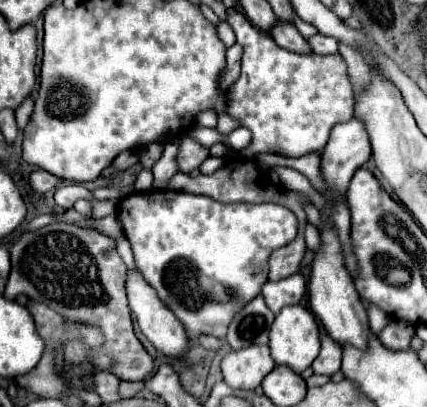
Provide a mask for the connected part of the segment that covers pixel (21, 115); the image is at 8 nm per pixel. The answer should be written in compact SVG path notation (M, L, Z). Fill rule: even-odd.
M28 98L26 104L22 104L18 110L16 110L16 120L18 120L18 128L24 130L24 126L30 122L30 114L34 110L34 100Z

